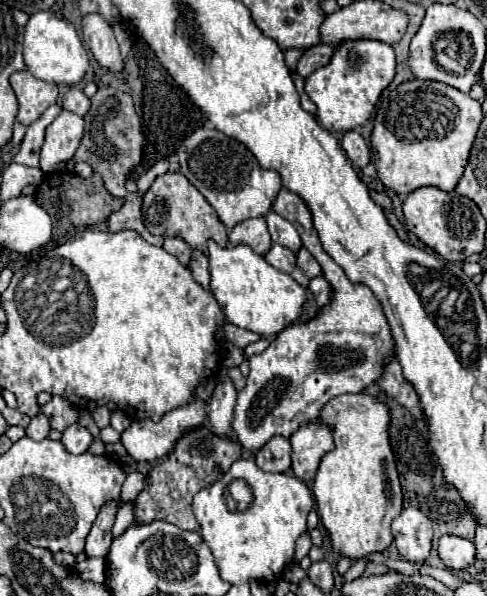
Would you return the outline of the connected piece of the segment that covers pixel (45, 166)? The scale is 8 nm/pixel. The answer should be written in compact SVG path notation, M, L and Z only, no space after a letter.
M69 110L61 114L47 126L45 144L41 148L41 170L51 172L59 162L71 160L85 134L85 120Z

